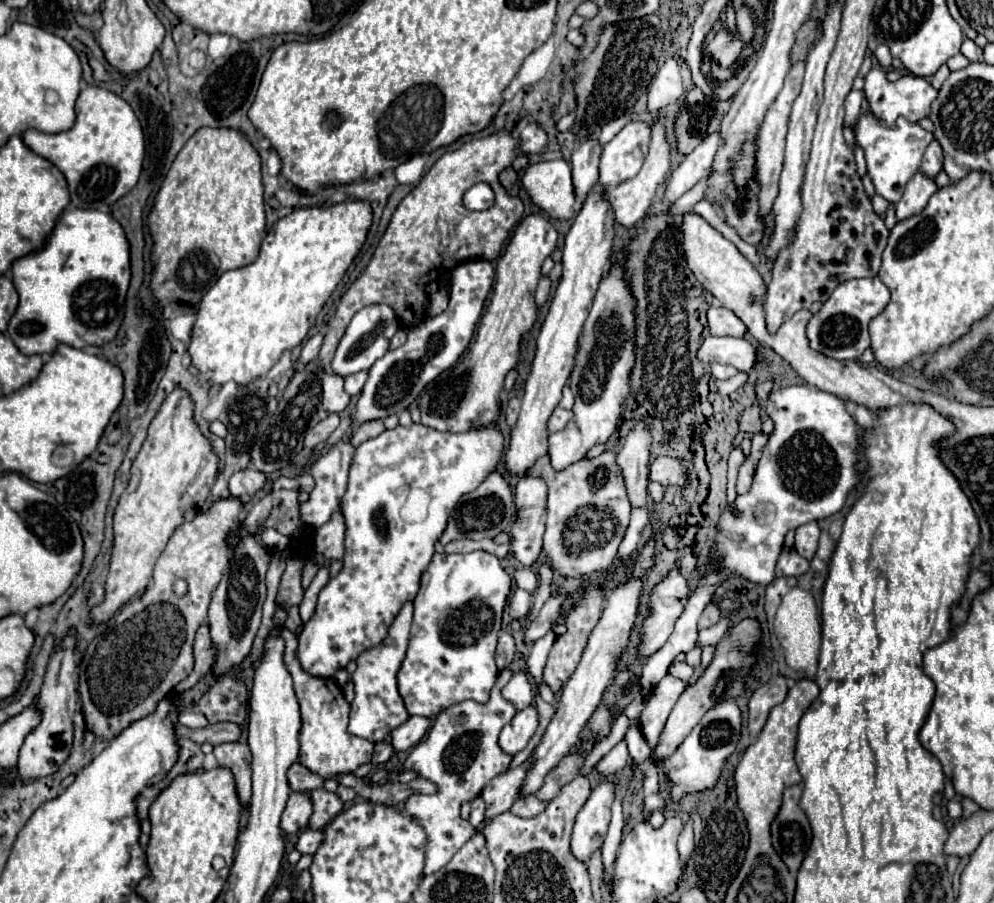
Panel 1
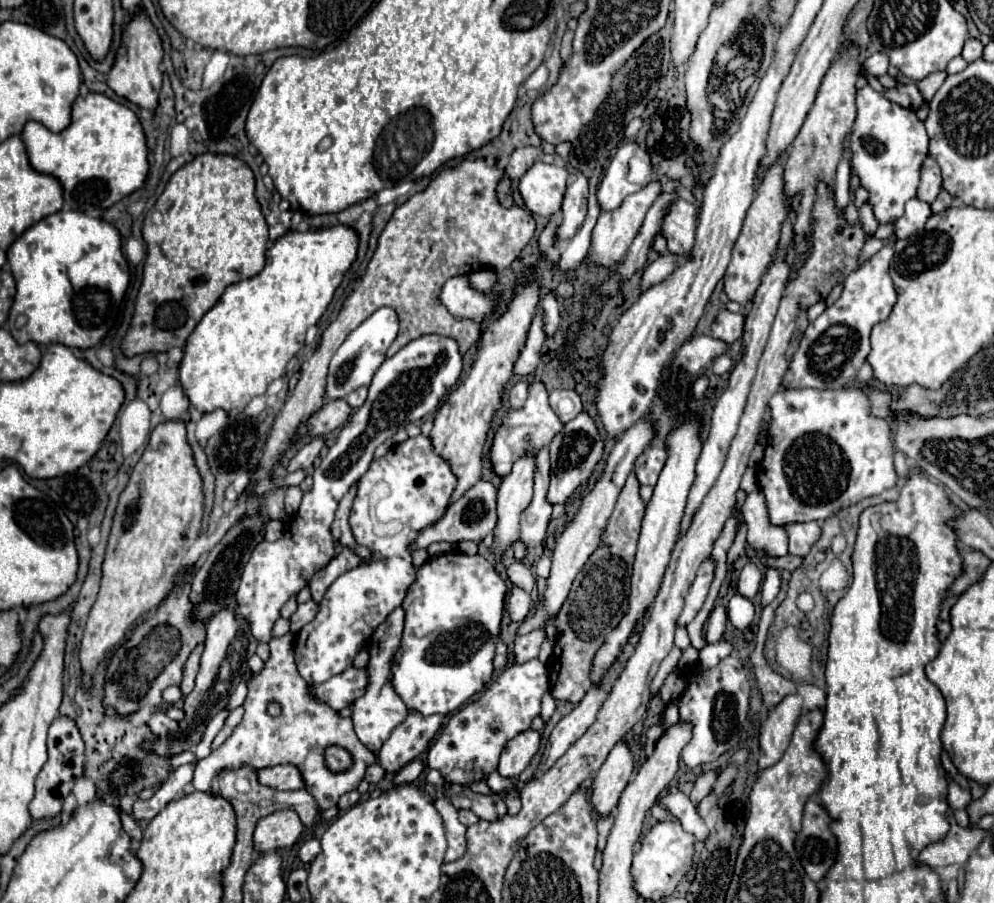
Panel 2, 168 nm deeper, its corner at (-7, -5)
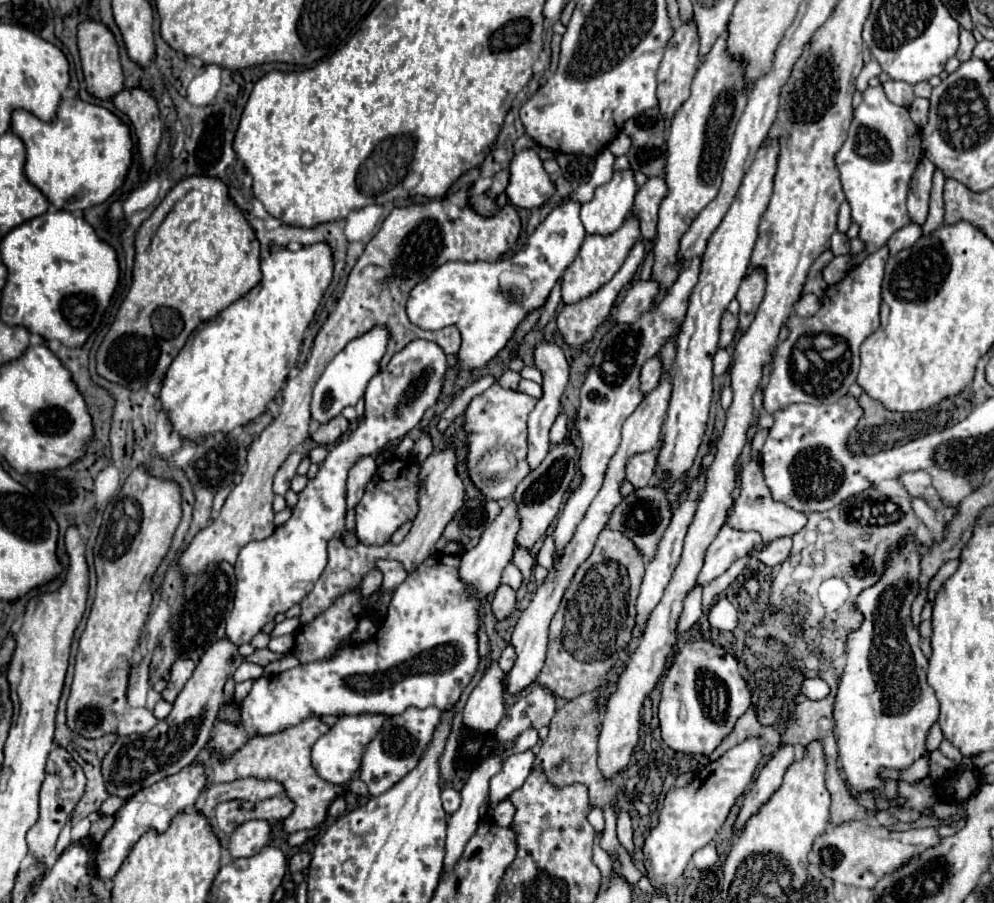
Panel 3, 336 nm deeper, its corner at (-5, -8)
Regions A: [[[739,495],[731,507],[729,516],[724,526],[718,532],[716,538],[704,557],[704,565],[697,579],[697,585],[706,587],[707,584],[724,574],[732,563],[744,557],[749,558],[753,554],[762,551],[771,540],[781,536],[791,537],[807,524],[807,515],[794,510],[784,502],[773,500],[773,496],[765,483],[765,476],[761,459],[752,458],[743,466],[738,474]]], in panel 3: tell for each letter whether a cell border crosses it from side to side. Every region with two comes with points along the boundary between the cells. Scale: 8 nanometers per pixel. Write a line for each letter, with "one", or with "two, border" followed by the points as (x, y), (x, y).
A: two, border (725, 522), (728, 526), (735, 529), (757, 531), (767, 542)

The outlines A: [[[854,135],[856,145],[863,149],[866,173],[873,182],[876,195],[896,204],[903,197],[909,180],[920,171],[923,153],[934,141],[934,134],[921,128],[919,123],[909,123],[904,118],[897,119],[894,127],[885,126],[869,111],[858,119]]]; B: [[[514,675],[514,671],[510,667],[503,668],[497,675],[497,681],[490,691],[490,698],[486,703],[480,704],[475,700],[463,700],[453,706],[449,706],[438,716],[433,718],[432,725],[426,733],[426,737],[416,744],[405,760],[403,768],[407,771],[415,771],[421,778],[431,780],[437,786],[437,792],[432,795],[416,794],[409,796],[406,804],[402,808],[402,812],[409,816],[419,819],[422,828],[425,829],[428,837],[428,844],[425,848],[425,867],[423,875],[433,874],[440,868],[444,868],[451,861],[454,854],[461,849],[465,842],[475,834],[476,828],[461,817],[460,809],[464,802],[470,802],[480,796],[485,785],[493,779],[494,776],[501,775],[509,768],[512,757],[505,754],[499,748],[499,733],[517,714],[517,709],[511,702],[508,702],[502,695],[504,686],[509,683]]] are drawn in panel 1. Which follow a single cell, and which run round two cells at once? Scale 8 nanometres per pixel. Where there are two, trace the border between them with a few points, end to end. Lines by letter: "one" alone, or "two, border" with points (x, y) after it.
A: one
B: one

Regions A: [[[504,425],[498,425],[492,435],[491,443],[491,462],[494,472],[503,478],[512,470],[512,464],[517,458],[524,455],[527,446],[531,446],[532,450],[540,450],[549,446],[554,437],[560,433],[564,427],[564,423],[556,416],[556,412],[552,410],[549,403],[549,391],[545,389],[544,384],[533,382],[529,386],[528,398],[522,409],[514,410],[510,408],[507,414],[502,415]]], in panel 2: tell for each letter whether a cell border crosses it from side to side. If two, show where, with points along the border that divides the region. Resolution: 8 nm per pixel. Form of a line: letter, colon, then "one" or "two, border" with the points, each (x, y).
A: one

